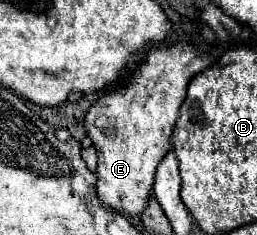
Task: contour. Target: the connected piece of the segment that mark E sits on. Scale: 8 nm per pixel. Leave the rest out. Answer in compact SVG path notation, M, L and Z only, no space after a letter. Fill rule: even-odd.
M187 44L151 49L125 89L105 93L91 105L85 115L85 129L97 149L97 197L105 207L129 219L141 217L153 191L155 169L171 149L169 137L187 85L195 73L205 71L213 61L215 55L199 53Z

